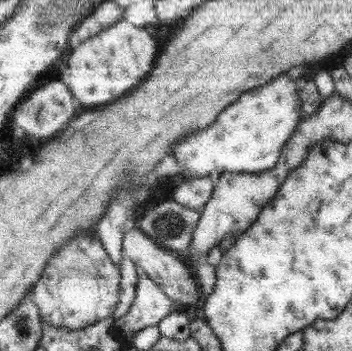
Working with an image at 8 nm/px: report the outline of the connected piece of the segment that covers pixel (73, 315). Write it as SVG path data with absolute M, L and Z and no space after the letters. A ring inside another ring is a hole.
M94 232L79 234L48 260L42 277L32 288L31 298L39 308L42 322L51 323L54 328L81 330L114 314L119 303L120 280L119 267L111 261Z

